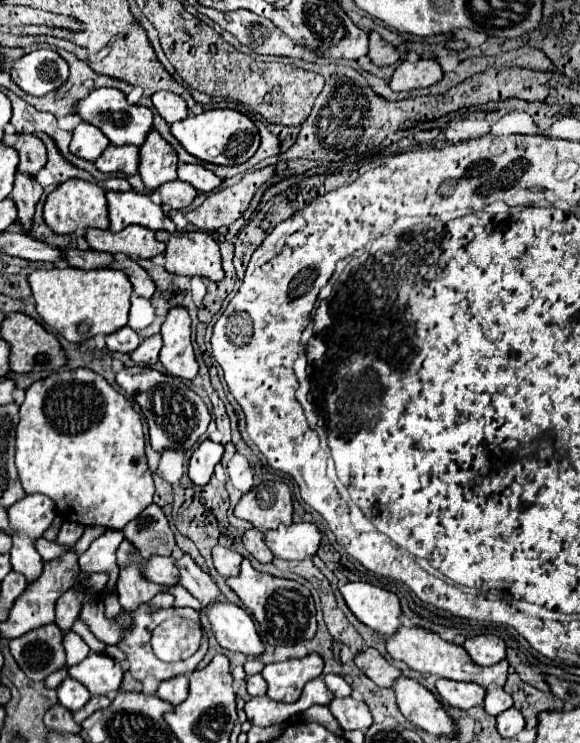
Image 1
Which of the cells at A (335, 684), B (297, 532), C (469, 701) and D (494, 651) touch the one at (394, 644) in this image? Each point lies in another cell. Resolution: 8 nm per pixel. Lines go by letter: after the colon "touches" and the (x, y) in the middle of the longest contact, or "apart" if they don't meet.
A: apart
B: apart
C: touches (463, 681)
D: touches (477, 662)

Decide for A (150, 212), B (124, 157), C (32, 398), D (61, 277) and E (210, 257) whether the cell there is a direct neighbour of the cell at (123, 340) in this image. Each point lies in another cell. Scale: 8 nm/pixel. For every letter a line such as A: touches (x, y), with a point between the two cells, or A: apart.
A: apart
B: apart
C: apart
D: touches (115, 330)
E: apart

